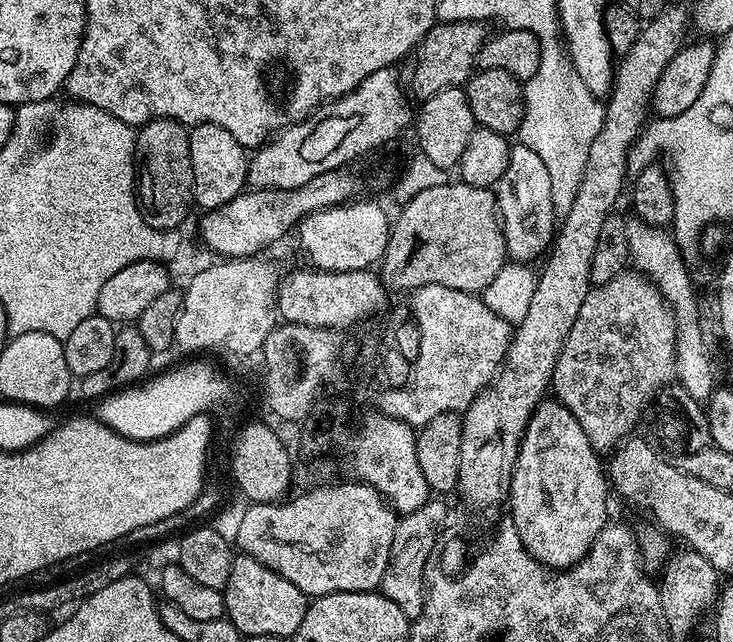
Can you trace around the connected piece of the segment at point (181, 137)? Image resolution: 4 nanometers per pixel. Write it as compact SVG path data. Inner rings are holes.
M153 118L147 124L139 125L135 133L135 175L138 177L138 203L142 209L145 223L160 233L179 229L180 223L188 216L188 211L194 208L192 187L194 186L194 166L190 166L189 129L178 120Z

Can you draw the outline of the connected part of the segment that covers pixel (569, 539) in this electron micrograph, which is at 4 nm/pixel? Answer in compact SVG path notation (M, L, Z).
M555 398L541 400L524 431L506 502L514 506L514 520L520 520L526 514L538 516L538 534L523 532L520 537L525 550L550 569L563 570L570 567L574 558L581 560L609 519L610 481L600 460L601 457L590 446L590 438L586 438L582 426L578 426L578 418L574 418L574 414L570 414L570 410L566 410L566 406Z

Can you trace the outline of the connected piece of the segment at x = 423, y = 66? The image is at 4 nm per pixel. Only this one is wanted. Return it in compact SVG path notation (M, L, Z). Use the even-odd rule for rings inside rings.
M440 20L433 24L414 49L416 61L412 64L412 92L423 102L439 91L467 85L477 71L478 50L490 35L487 23L478 20Z

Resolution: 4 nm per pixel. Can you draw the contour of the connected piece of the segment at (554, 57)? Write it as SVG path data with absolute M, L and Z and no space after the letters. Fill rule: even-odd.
M544 32L544 36L536 36L540 43L540 65L538 74L534 74L534 78L524 84L524 117L518 129L519 143L530 146L530 150L534 150L534 154L546 162L546 174L550 174L552 187L552 208L558 214L570 210L578 194L590 146L604 128L604 104L596 101L595 94L587 88L586 80L572 67L571 59L562 47L561 36L562 32Z

